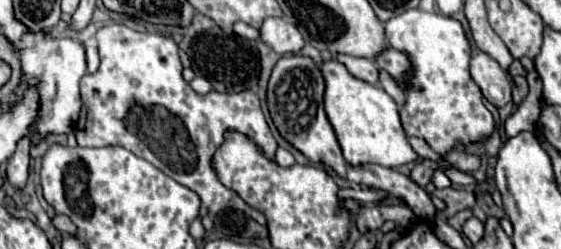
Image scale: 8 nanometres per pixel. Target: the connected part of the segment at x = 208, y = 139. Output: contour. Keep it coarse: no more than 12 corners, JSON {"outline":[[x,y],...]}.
{"outline":[[111,24],[81,78],[79,146],[123,146],[201,198],[265,216],[211,168],[225,130],[277,142],[251,90],[205,96],[177,44]]}

